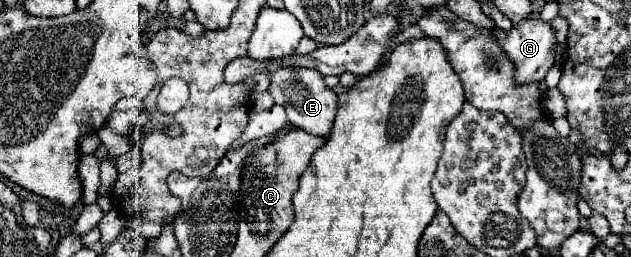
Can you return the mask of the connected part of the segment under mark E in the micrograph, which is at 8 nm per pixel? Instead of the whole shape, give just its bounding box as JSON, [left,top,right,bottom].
[269,68,337,138]

